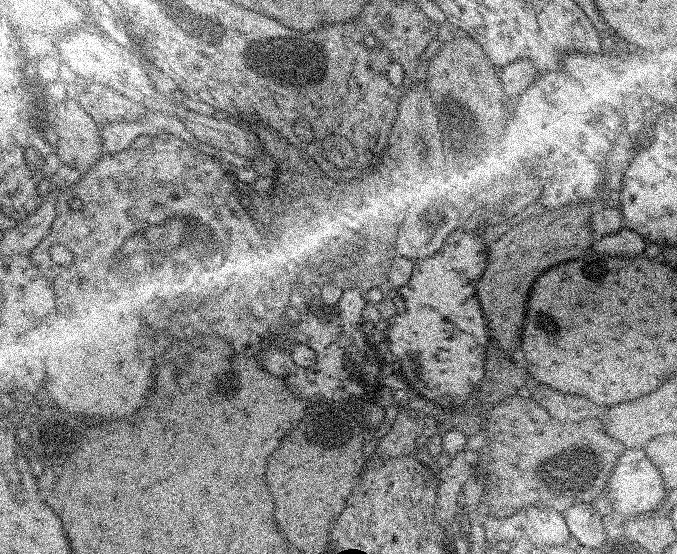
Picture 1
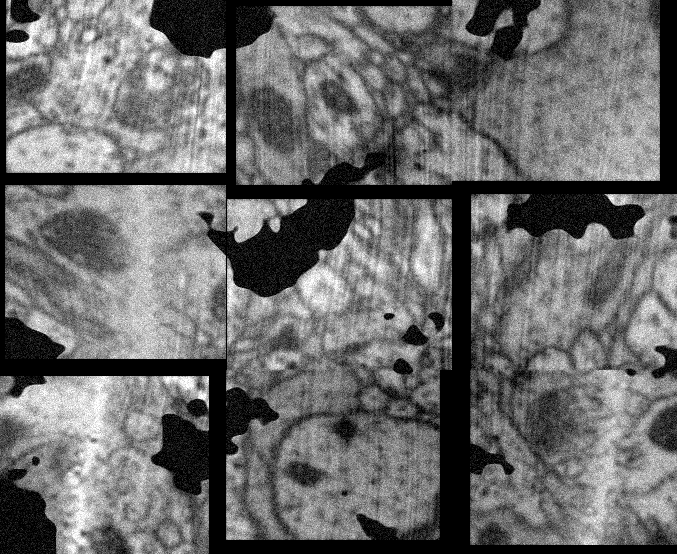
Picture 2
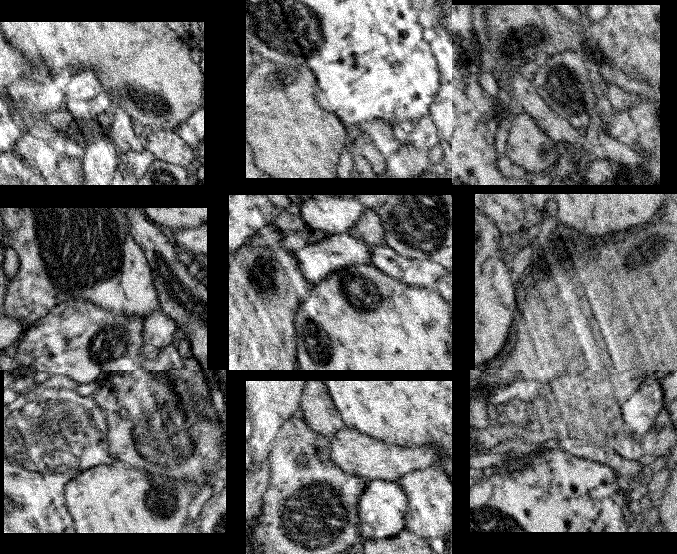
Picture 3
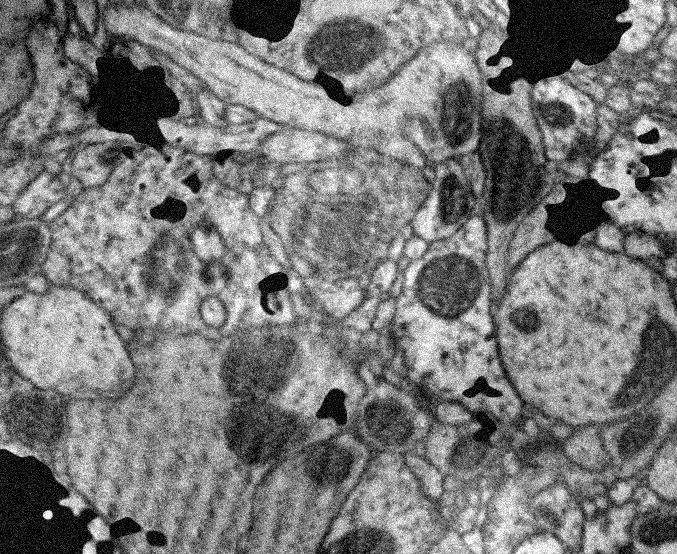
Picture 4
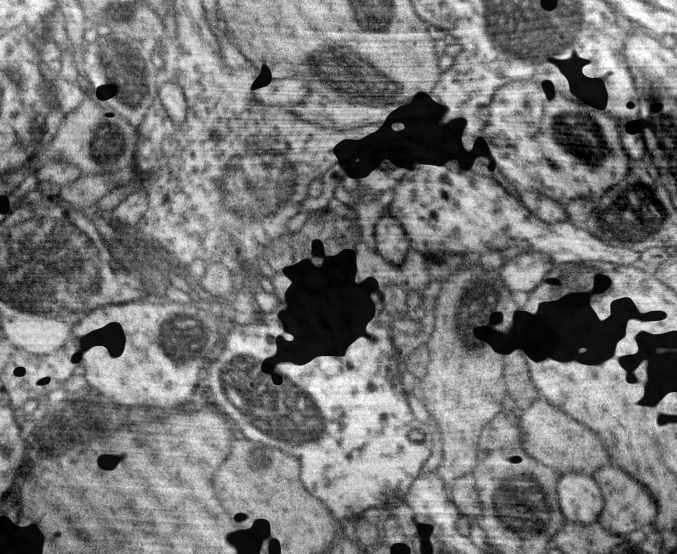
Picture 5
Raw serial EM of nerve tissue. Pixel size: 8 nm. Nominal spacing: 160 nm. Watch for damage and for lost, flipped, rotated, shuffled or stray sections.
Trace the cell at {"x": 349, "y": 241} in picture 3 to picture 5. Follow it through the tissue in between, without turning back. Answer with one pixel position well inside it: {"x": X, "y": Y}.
{"x": 525, "y": 273}

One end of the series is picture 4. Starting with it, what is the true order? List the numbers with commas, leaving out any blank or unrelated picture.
4, 2, 1, 3, 5

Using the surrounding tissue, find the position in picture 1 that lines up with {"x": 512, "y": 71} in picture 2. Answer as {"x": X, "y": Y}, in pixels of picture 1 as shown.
{"x": 94, "y": 439}

